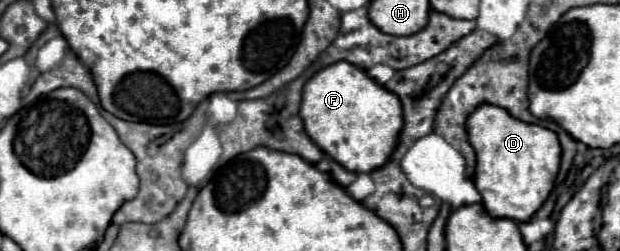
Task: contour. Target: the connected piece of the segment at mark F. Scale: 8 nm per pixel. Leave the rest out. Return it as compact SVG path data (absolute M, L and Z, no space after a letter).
M335 62L323 68L305 84L301 118L305 132L325 154L343 168L365 174L387 162L403 126L403 110L397 94L385 90L365 70L349 62Z

